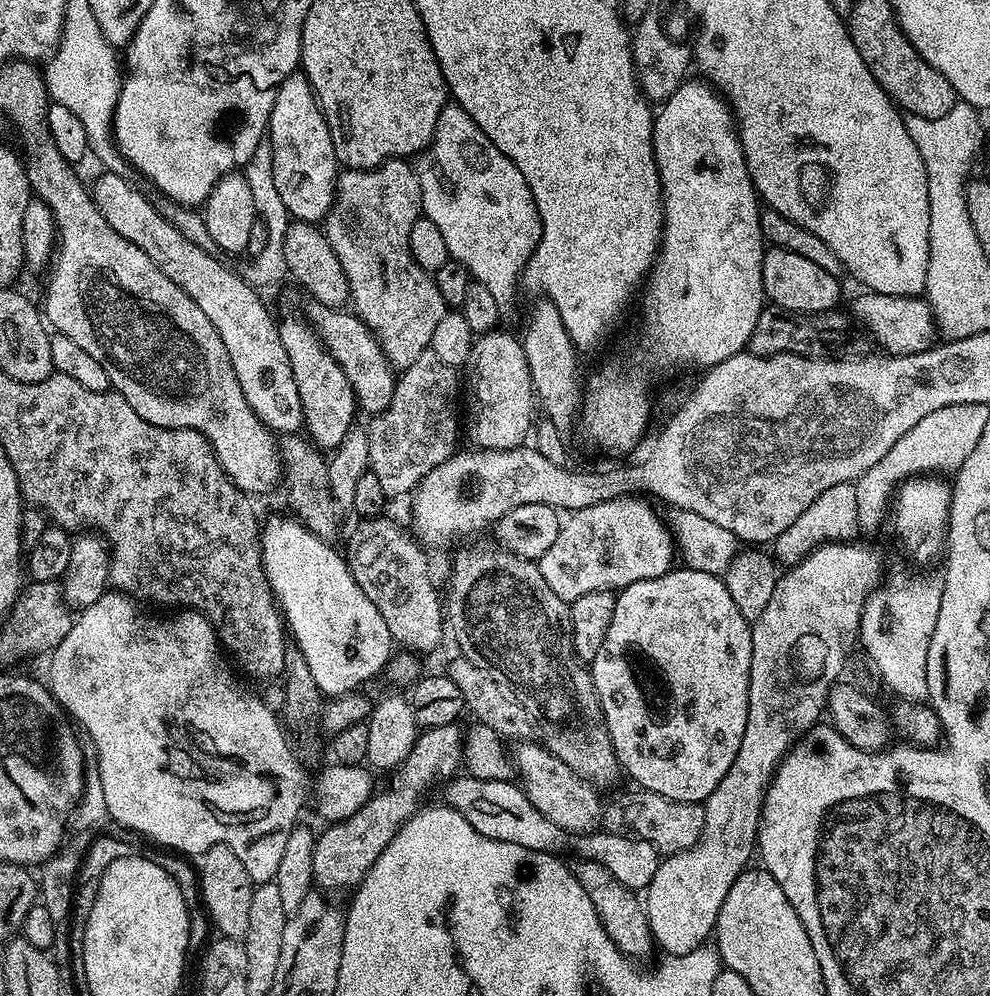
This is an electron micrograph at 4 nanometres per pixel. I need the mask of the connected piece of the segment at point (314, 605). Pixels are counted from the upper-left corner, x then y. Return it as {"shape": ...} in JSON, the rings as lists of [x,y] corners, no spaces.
{"shape":[[[291,514],[272,516],[268,521],[263,521],[260,553],[272,595],[276,598],[281,617],[286,621],[291,639],[306,656],[306,666],[310,666],[314,682],[328,698],[355,693],[359,684],[382,672],[394,655],[394,641],[386,618],[378,614],[378,606],[374,606],[374,602],[363,594],[351,576],[345,557],[332,548],[335,547],[329,541],[318,538]]]}

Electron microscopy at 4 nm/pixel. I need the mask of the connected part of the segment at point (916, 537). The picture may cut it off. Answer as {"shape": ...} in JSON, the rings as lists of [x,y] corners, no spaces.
{"shape":[[[936,474],[912,476],[896,489],[896,495],[890,505],[890,524],[892,520],[892,528],[900,535],[905,550],[918,563],[928,564],[939,552],[941,555],[948,531],[951,501],[951,483]]]}

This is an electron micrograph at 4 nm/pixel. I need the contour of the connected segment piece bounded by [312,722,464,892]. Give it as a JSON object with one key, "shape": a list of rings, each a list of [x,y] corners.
{"shape":[[[459,723],[425,728],[414,742],[414,750],[391,773],[384,789],[373,791],[372,796],[360,810],[350,814],[350,818],[337,820],[327,825],[328,829],[317,835],[314,846],[314,870],[312,878],[320,890],[329,888],[336,892],[339,888],[355,889],[366,878],[376,859],[390,846],[390,842],[400,833],[400,827],[415,816],[425,803],[424,791],[431,784],[447,782],[461,771],[464,759],[464,732]]]}

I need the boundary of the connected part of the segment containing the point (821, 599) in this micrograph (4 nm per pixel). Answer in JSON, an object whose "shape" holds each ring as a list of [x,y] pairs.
{"shape":[[[843,542],[843,543],[826,543],[813,549],[811,553],[803,559],[798,559],[795,564],[787,569],[788,572],[777,579],[774,586],[774,594],[770,597],[770,603],[766,605],[766,610],[762,610],[762,614],[751,625],[752,630],[752,657],[750,658],[750,690],[748,691],[748,713],[746,714],[746,734],[742,734],[742,746],[738,746],[738,754],[734,758],[734,763],[730,766],[730,770],[726,770],[726,778],[722,778],[722,782],[718,782],[718,786],[714,786],[714,790],[709,794],[708,799],[703,801],[704,807],[704,825],[702,826],[701,836],[688,849],[682,849],[672,855],[665,855],[661,859],[658,870],[654,870],[654,878],[648,884],[646,891],[642,896],[644,912],[648,916],[649,928],[652,931],[652,938],[658,945],[661,953],[670,956],[685,956],[690,954],[695,948],[701,947],[705,943],[704,940],[713,935],[716,927],[716,919],[722,910],[722,902],[726,902],[726,894],[730,890],[730,886],[734,886],[734,882],[749,867],[750,861],[753,859],[754,853],[758,848],[758,837],[760,835],[760,811],[764,805],[764,795],[768,789],[772,776],[776,773],[776,767],[780,765],[784,755],[789,752],[796,741],[801,736],[808,733],[812,728],[817,727],[821,723],[820,715],[824,716],[826,705],[828,703],[828,691],[832,685],[841,679],[845,674],[844,663],[848,660],[848,640],[855,641],[860,631],[860,619],[862,618],[862,610],[866,598],[873,592],[875,588],[881,587],[882,575],[880,576],[880,556],[872,548],[867,548],[859,542]]]}

